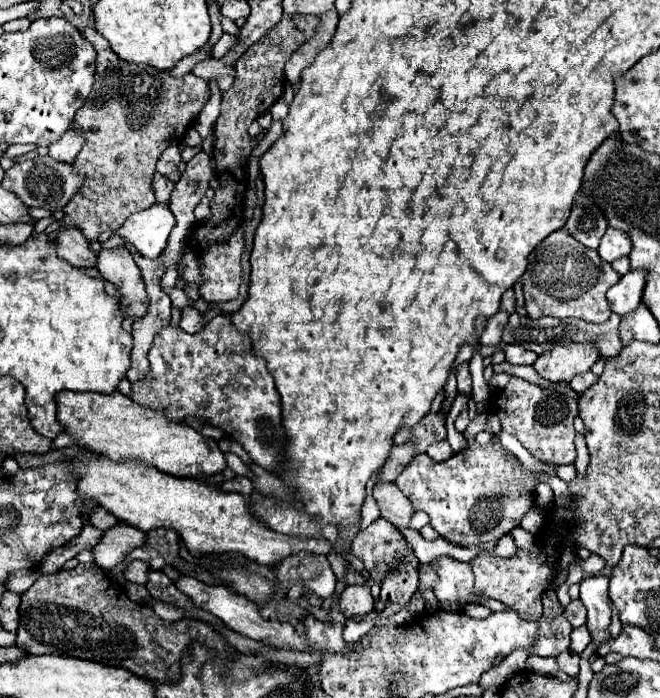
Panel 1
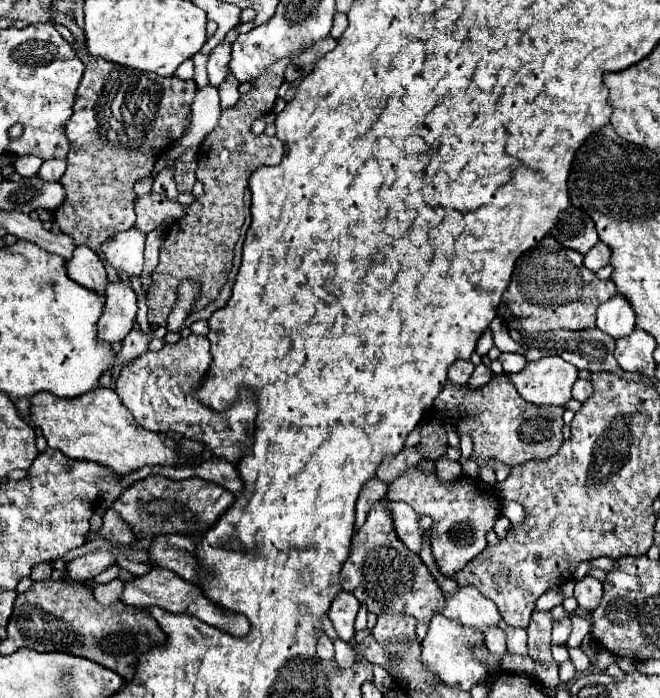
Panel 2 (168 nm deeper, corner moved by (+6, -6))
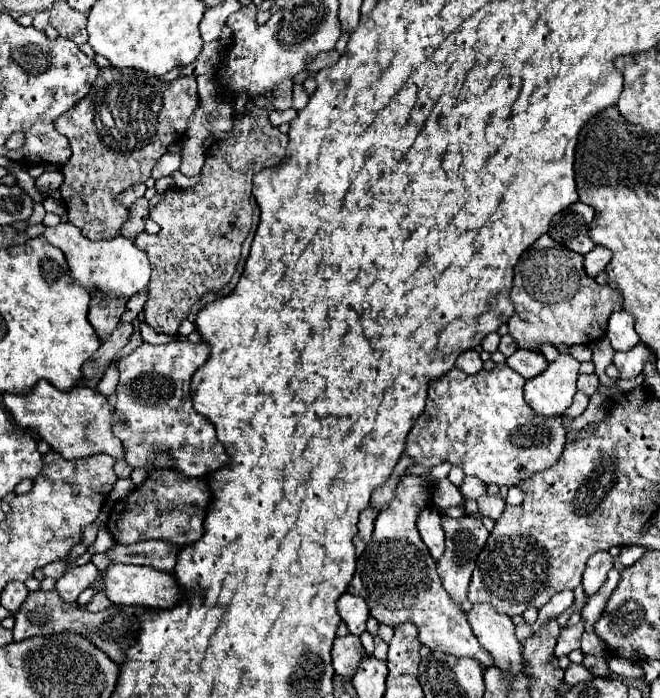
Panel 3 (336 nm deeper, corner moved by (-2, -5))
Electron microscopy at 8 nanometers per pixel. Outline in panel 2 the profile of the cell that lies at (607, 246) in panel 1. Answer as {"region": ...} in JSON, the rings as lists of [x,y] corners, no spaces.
{"region":[[[598,242],[586,256],[584,256],[584,266],[590,268],[592,272],[598,272],[600,268],[610,264],[610,256],[612,250],[608,250],[608,246],[604,246],[604,242]]]}

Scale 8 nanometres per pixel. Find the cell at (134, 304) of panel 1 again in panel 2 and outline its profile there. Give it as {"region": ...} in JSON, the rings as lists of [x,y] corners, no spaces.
{"region":[[[126,278],[108,282],[104,294],[106,306],[104,314],[98,320],[98,338],[114,344],[118,340],[124,340],[132,330],[138,312],[138,298]]]}

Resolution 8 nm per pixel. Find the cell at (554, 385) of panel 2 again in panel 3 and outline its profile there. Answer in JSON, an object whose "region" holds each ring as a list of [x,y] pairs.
{"region":[[[560,355],[544,373],[540,373],[540,377],[526,381],[524,401],[528,401],[536,415],[562,415],[572,405],[578,369],[580,361],[572,355]]]}

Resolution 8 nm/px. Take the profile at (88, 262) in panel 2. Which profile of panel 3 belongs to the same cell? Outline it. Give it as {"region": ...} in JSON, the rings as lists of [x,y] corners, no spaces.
{"region":[[[96,293],[90,301],[90,315],[88,315],[88,321],[90,325],[94,327],[100,343],[106,341],[106,337],[116,329],[116,325],[120,323],[120,317],[124,313],[124,307],[126,303],[124,301],[112,301],[110,305],[104,305],[102,301],[102,295]]]}

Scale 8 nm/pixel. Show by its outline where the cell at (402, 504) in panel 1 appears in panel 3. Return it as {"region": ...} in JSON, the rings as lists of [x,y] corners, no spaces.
{"region":[[[424,509],[418,517],[418,531],[422,535],[422,541],[430,549],[430,555],[438,561],[444,553],[444,531],[440,525],[440,513],[434,509]]]}

